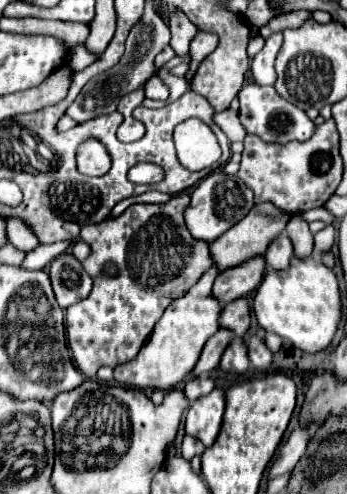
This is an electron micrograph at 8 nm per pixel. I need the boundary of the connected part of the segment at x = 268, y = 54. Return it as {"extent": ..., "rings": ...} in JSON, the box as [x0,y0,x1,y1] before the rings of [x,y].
{"extent":[251,34,283,86],"rings":[[[271,34],[265,40],[263,50],[251,60],[251,72],[253,72],[255,84],[259,84],[259,86],[273,86],[275,84],[277,74],[275,74],[273,62],[281,50],[281,44],[283,44],[283,34]]]}

